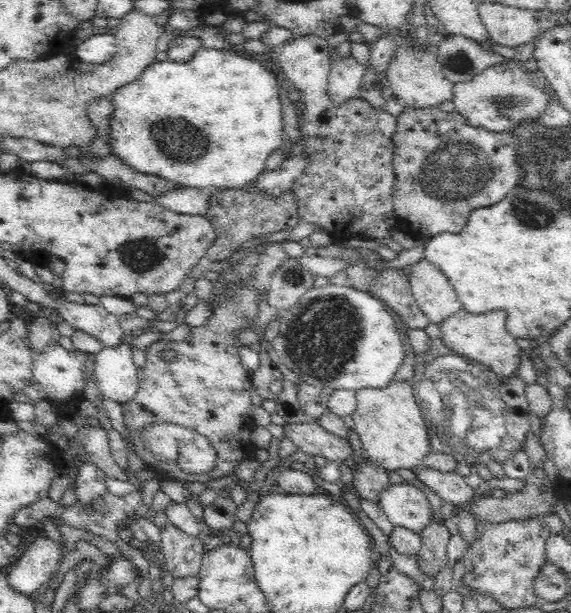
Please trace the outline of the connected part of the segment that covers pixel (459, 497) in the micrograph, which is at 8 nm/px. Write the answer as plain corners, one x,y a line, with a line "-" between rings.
424,465
416,466
412,470
419,479
442,498
443,503
453,506
464,506
474,501
475,492
456,472
442,473
438,470
426,468

